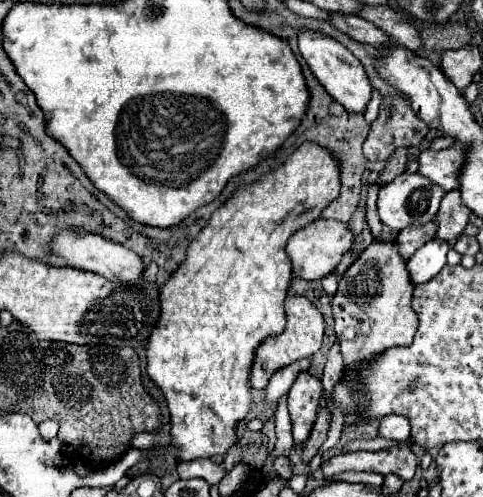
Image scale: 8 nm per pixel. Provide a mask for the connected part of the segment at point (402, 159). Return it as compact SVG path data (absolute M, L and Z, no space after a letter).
M397 149L389 159L385 169L381 171L381 179L377 181L377 185L383 185L387 181L393 181L397 175L401 175L407 167L407 157L409 157L409 149Z

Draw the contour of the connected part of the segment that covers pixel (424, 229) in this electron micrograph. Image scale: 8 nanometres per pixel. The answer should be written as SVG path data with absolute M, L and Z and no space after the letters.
M435 219L421 227L407 227L397 235L397 245L401 257L411 257L419 247L423 247L427 241L435 239Z

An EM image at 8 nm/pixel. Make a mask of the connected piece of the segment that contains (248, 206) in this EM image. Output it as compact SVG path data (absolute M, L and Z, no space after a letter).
M303 143L281 167L273 169L269 175L263 175L257 183L239 189L221 209L217 209L209 223L205 225L205 229L189 243L187 247L187 259L181 263L181 267L171 275L171 279L163 285L161 289L161 317L159 323L155 327L155 331L151 333L149 339L149 347L147 347L147 373L149 377L155 381L155 385L163 391L167 405L169 405L169 413L171 413L171 435L173 435L173 445L179 447L179 461L189 461L189 459L199 459L199 457L213 457L213 455L223 455L233 439L237 437L235 427L237 423L249 413L251 407L251 387L249 387L249 369L253 363L253 351L255 347L267 337L267 335L277 335L285 329L285 297L287 297L287 287L291 281L291 261L285 253L285 245L287 239L303 229L305 225L313 223L315 219L319 219L321 211L339 195L339 165L337 161L327 153L327 149L319 147L319 145L311 145L311 143Z

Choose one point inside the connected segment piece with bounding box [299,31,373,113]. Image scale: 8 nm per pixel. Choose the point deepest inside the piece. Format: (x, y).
(338, 70)

